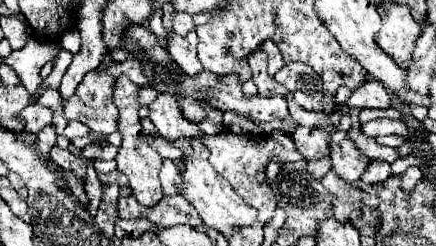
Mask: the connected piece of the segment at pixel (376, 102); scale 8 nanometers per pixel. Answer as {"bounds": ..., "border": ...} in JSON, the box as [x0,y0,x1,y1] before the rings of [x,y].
{"bounds":[352,82,390,108],"border":[[[366,82],[352,92],[352,108],[390,108],[390,92],[376,82]]]}

